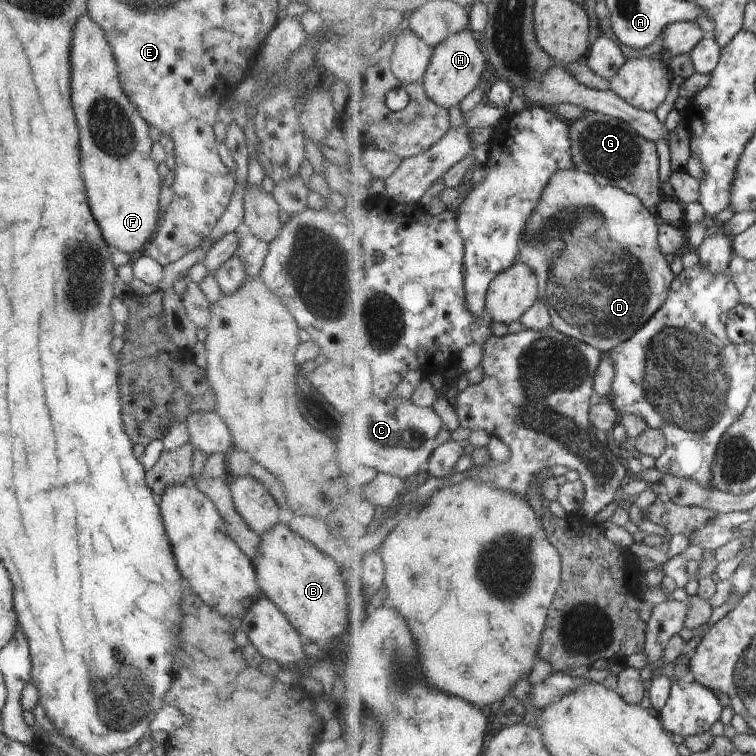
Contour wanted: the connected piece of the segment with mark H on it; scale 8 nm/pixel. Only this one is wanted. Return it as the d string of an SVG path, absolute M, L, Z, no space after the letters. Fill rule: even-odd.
M468 28L456 34L452 33L435 48L432 62L422 83L429 97L448 109L452 106L460 106L460 102L480 86L482 74L489 68L490 64L484 57L484 52L480 50L472 30Z

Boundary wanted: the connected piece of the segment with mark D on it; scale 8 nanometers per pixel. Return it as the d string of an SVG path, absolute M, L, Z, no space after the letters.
M576 167L558 171L553 179L550 179L547 189L544 189L542 198L531 214L527 224L526 238L520 243L519 260L535 268L539 276L540 300L548 305L553 316L553 327L568 336L584 341L589 345L599 348L603 353L610 353L624 344L624 340L631 339L642 327L646 327L655 314L667 303L671 295L671 288L677 277L672 272L672 266L662 252L660 242L660 227L656 213L650 212L644 201L630 191L615 186L602 186L598 179L590 173L584 172Z

